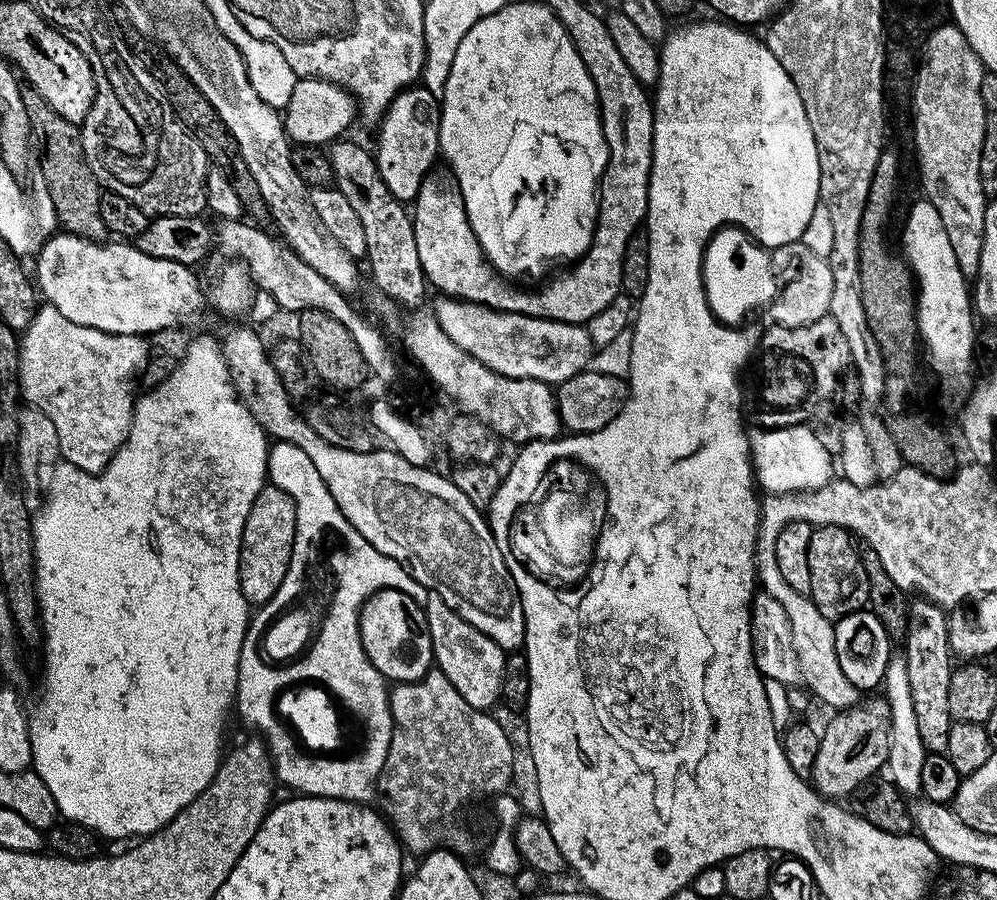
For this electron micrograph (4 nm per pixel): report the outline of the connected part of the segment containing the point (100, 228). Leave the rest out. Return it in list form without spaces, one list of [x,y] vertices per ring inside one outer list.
[[[24,86],[20,93],[35,147],[36,144],[40,147],[38,176],[45,180],[46,190],[49,191],[55,223],[72,236],[107,241],[110,233],[106,222],[102,222],[102,213],[98,211],[102,189],[86,162],[79,127],[66,122],[66,118],[62,118],[62,114],[58,114],[58,110],[54,110],[54,106],[50,106],[50,102],[38,94],[38,90]]]

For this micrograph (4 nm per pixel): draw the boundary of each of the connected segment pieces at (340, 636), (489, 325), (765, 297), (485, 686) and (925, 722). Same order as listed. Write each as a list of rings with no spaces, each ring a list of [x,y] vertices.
[[[285,440],[273,443],[268,450],[268,474],[267,479],[278,490],[286,490],[294,502],[296,511],[296,537],[294,538],[294,550],[290,558],[290,566],[286,570],[286,578],[282,578],[282,586],[270,598],[268,603],[259,605],[255,609],[254,615],[248,621],[248,629],[242,642],[240,651],[240,661],[238,662],[238,682],[236,683],[236,695],[234,697],[235,711],[240,711],[240,716],[252,728],[257,728],[259,735],[265,744],[268,745],[269,753],[272,757],[272,767],[277,781],[280,780],[288,788],[293,788],[293,793],[305,796],[319,796],[326,799],[340,799],[355,802],[368,802],[371,796],[377,795],[376,782],[380,779],[380,771],[384,768],[384,763],[390,750],[392,741],[393,716],[389,706],[389,687],[384,676],[373,663],[366,658],[364,647],[361,642],[360,634],[360,608],[365,600],[368,600],[374,593],[382,589],[396,589],[406,593],[410,598],[424,602],[430,596],[429,589],[423,588],[421,584],[408,573],[397,560],[392,560],[389,556],[384,556],[338,510],[326,482],[322,482],[322,474],[314,470],[314,462],[298,446],[294,446]]]
[[[443,294],[435,298],[437,300],[431,301],[432,309],[438,318],[438,326],[446,330],[446,338],[506,378],[530,378],[559,386],[585,371],[592,363],[592,336],[585,325],[499,312],[485,304],[457,300]]]
[[[720,220],[720,224],[704,236],[704,248],[700,248],[700,292],[704,292],[704,304],[708,304],[708,308],[712,308],[712,304],[724,304],[724,312],[720,312],[720,328],[736,328],[736,332],[740,332],[740,328],[756,328],[756,336],[761,339],[765,325],[756,316],[758,312],[767,311],[780,288],[773,272],[766,270],[767,251],[756,247],[752,232],[746,232],[744,228],[746,224],[736,224],[736,220]]]
[[[459,618],[451,619],[445,624],[431,625],[435,663],[442,666],[446,678],[454,682],[454,690],[458,690],[458,694],[462,694],[462,698],[466,698],[470,706],[491,709],[491,704],[500,700],[506,653],[486,634],[476,631],[475,628],[469,628]]]
[[[913,599],[908,605],[908,630],[902,640],[908,696],[912,699],[909,700],[910,706],[928,752],[946,753],[946,738],[954,722],[950,714],[949,698],[954,657],[948,638],[948,617],[949,613],[933,600]]]

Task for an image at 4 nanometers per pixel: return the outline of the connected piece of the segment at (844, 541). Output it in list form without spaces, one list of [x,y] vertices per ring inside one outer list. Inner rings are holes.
[[[822,524],[813,527],[810,538],[811,587],[808,595],[814,606],[822,610],[822,618],[833,622],[869,607],[870,582],[866,578],[866,566],[862,566],[857,541],[852,541],[848,532],[851,531],[843,524]]]

